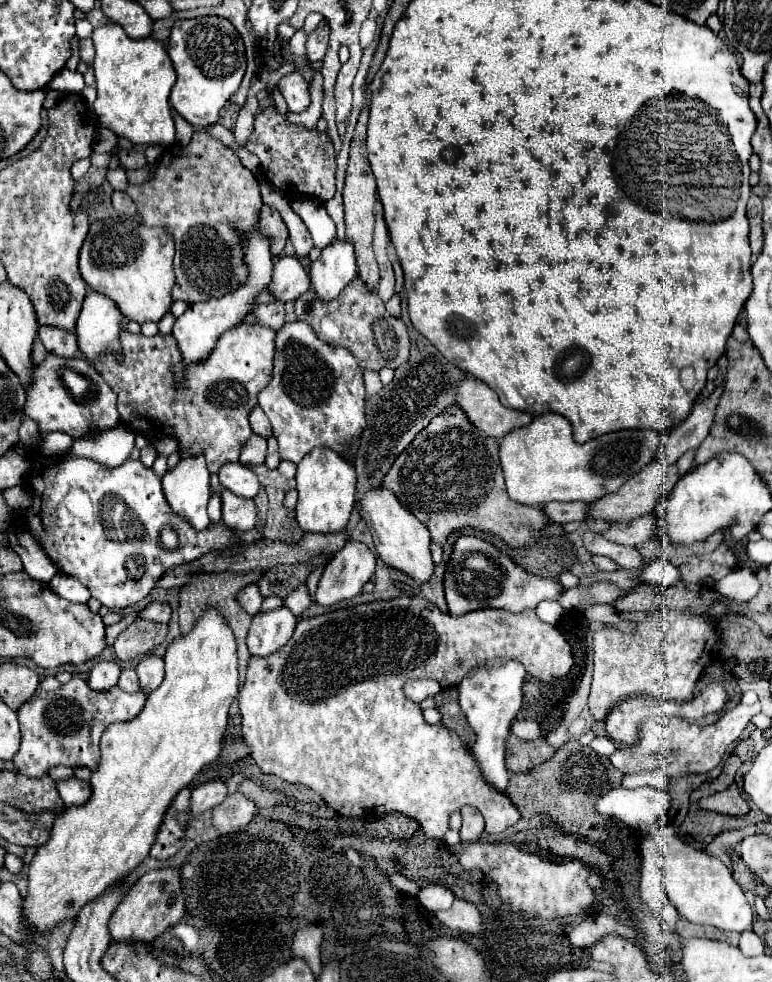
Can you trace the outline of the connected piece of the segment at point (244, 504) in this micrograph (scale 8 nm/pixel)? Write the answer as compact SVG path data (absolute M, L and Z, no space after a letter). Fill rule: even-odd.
M230 490L220 492L222 520L232 530L252 530L256 524L256 506L252 498L236 496Z

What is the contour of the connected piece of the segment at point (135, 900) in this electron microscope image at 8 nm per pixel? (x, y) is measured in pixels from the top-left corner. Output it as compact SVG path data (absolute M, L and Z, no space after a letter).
M162 868L162 870L152 870L146 872L124 896L124 900L118 904L118 908L112 912L108 930L114 942L146 942L150 944L156 936L160 936L166 928L174 926L180 922L184 916L184 894L180 886L180 876L178 868Z

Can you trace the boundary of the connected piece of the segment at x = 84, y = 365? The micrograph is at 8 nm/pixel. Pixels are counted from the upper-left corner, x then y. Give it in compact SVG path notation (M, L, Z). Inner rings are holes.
M46 352L44 360L40 364L34 364L34 368L32 368L30 386L26 388L24 414L38 424L42 434L66 432L72 438L82 438L82 436L118 426L114 390L102 378L98 378L94 368L84 358L64 358L64 356L56 356L52 352ZM64 368L70 368L70 370L82 374L84 378L88 378L92 382L92 386L98 386L98 396L84 396L82 402L76 400L60 380L60 370L64 370Z

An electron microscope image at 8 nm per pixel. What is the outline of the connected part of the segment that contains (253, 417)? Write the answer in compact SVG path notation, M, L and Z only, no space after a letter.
M256 406L252 412L250 412L250 426L252 426L252 432L262 436L262 438L270 438L272 436L272 428L270 428L270 422L266 418L266 414L262 412L260 406Z

